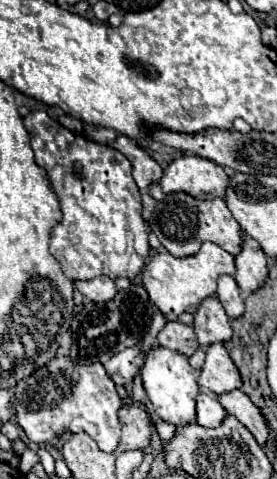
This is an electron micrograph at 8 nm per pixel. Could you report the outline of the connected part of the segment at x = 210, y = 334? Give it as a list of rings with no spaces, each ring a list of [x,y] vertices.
[[[204,298],[194,314],[194,330],[200,346],[226,342],[232,336],[230,320],[216,298]]]

